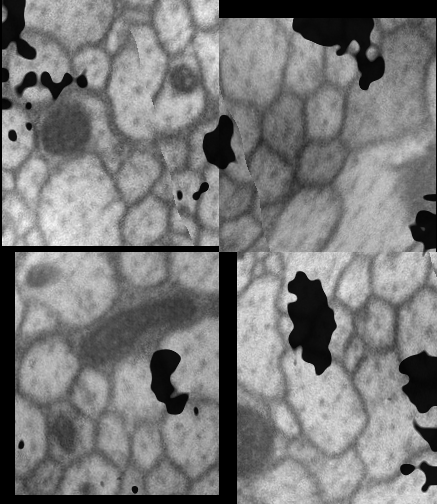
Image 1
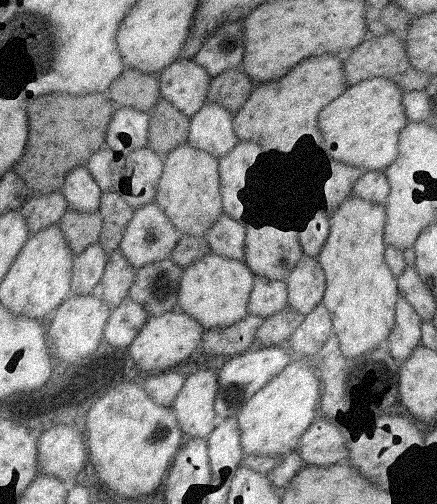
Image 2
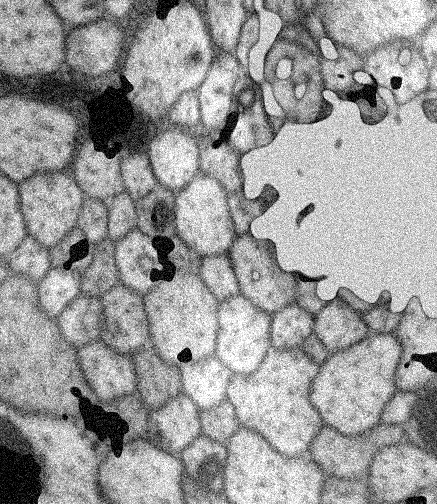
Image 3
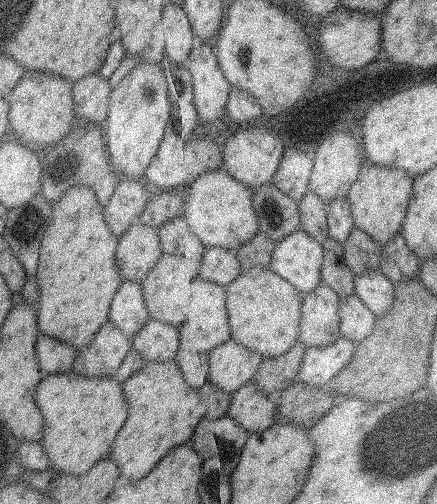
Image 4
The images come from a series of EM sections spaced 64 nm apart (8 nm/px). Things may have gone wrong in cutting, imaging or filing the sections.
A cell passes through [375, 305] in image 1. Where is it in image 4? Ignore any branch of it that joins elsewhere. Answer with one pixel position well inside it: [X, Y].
[158, 341]

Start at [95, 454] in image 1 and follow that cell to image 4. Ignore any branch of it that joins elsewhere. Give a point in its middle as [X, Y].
[296, 261]

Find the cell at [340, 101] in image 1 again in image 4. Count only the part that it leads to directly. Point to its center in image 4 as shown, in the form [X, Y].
[319, 365]

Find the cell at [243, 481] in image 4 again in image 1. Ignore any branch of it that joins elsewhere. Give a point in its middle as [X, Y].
[304, 228]

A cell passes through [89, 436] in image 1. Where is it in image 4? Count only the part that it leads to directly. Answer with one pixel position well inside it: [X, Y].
[278, 214]

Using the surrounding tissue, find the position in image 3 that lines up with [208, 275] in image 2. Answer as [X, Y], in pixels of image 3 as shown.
[196, 227]

